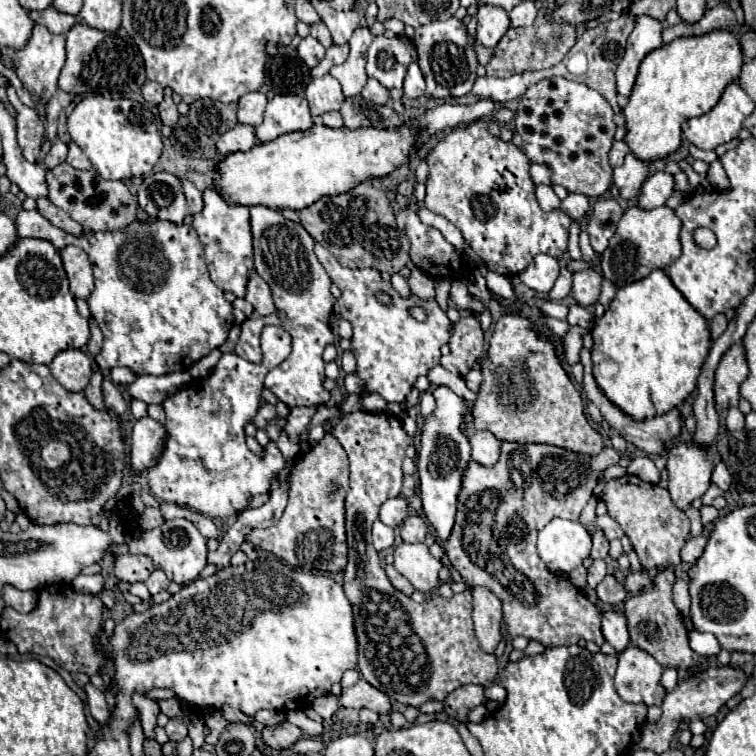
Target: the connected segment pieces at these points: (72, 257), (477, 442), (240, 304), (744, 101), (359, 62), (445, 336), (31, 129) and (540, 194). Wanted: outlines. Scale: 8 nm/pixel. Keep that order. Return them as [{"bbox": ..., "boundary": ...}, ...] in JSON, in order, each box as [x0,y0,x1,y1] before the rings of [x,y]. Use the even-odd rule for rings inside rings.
[{"bbox":[60,247,94,299],"boundary":[[[64,247],[60,251],[66,275],[70,279],[70,291],[74,297],[88,299],[94,289],[94,277],[92,277],[92,265],[88,261],[88,255],[80,247]]]},{"bbox":[470,431,502,467],"boundary":[[[474,431],[470,435],[470,445],[472,445],[472,459],[484,467],[492,467],[500,459],[502,443],[488,431]]]},{"bbox":[232,299,254,325],"boundary":[[[236,299],[236,301],[232,303],[232,307],[234,307],[234,317],[236,317],[236,323],[238,323],[238,325],[240,325],[242,321],[246,321],[248,317],[252,317],[252,313],[254,313],[252,305],[248,305],[246,299]]]},{"bbox":[682,81,754,149],"boundary":[[[734,81],[730,83],[718,105],[700,117],[692,117],[682,125],[684,137],[700,149],[716,149],[738,137],[742,121],[754,111],[754,101]]]},{"bbox":[330,27,374,97],"boundary":[[[360,27],[354,31],[354,41],[350,43],[350,55],[342,65],[336,65],[330,75],[336,77],[342,85],[344,97],[354,97],[366,85],[366,51],[374,39],[368,27]]]},{"bbox":[314,243,452,403],"boundary":[[[320,243],[314,245],[316,257],[330,275],[332,283],[340,287],[342,297],[334,303],[334,313],[352,323],[352,353],[358,361],[358,377],[366,383],[366,391],[380,393],[386,401],[402,403],[414,381],[420,375],[426,375],[440,361],[440,347],[450,339],[452,321],[446,313],[436,305],[436,301],[422,301],[416,295],[410,299],[402,299],[390,283],[384,283],[376,269],[346,269],[342,267],[334,255],[330,255]],[[384,291],[392,297],[390,305],[384,305],[376,295]],[[412,307],[426,309],[426,319],[416,321],[410,315]]]},{"bbox":[6,83,44,163],"boundary":[[[8,83],[8,87],[6,87],[6,91],[8,91],[10,103],[12,103],[12,105],[16,107],[16,111],[18,111],[18,117],[16,117],[16,121],[18,121],[18,147],[20,147],[20,151],[22,151],[22,155],[24,155],[26,161],[36,163],[36,161],[40,159],[40,145],[42,145],[44,125],[42,125],[38,113],[36,113],[34,109],[26,107],[26,105],[18,99],[16,89],[14,89],[10,83]]]},{"bbox":[536,185,560,211],"boundary":[[[538,185],[536,187],[536,197],[538,197],[538,203],[544,211],[560,209],[560,199],[556,197],[556,193],[552,191],[550,185]]]}]

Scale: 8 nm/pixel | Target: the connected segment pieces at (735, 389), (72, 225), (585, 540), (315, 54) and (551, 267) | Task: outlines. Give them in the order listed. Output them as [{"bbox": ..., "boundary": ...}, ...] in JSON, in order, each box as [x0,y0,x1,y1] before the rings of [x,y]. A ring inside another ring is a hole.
[{"bbox":[714,343,748,407],"boundary":[[[732,343],[718,363],[714,381],[714,399],[722,407],[736,407],[740,399],[740,385],[748,377],[742,343]]]},{"bbox":[38,199,84,237],"boundary":[[[38,199],[38,211],[58,229],[70,233],[70,235],[76,235],[80,237],[84,233],[84,227],[80,223],[76,223],[70,215],[66,215],[62,209],[58,209],[56,205],[52,205],[48,199]]]},{"bbox":[538,519,592,577],"boundary":[[[552,519],[538,533],[538,555],[546,567],[560,577],[566,577],[582,565],[590,555],[590,547],[592,537],[578,521]]]},{"bbox":[298,35,326,67],"boundary":[[[310,35],[306,39],[302,39],[298,45],[298,55],[308,67],[316,67],[322,61],[324,53],[326,53],[326,49],[320,45],[320,41],[316,41]]]},{"bbox":[518,255,560,293],"boundary":[[[536,255],[532,259],[532,263],[518,277],[526,287],[530,287],[538,293],[548,293],[556,281],[558,273],[560,273],[560,265],[554,257]]]}]

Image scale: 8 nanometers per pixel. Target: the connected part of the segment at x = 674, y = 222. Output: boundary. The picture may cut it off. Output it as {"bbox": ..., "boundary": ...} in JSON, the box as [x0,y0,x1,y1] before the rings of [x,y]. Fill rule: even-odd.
{"bbox":[602,205,682,287],"boundary":[[[632,205],[624,211],[608,249],[602,253],[602,275],[616,283],[616,287],[624,287],[628,283],[644,279],[654,269],[666,269],[680,257],[680,229],[682,225],[674,209],[662,205],[646,211],[638,205]]]}

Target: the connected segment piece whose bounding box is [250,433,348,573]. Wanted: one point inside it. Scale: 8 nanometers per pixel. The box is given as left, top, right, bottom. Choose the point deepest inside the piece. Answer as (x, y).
(311, 536)

